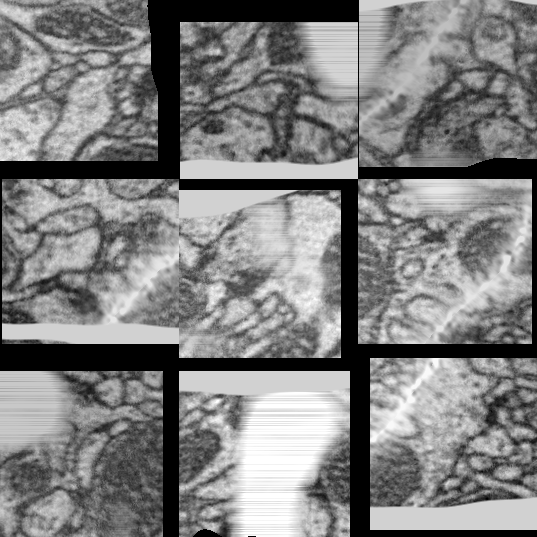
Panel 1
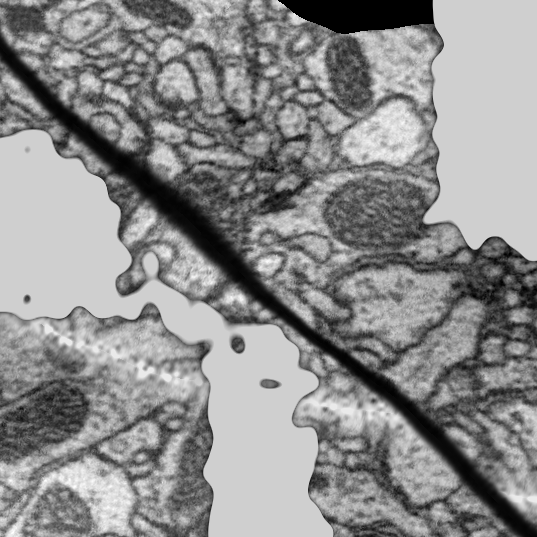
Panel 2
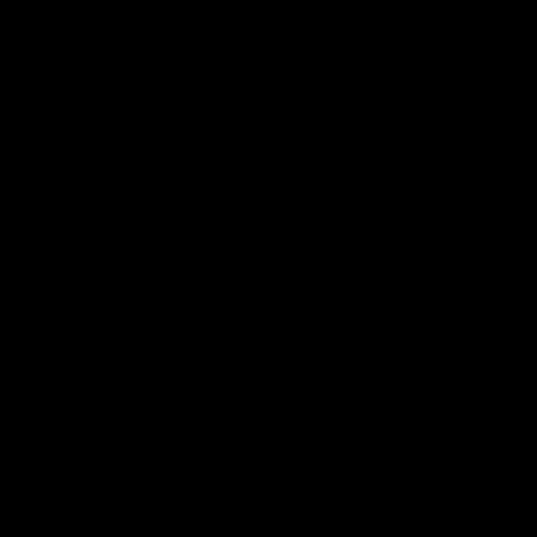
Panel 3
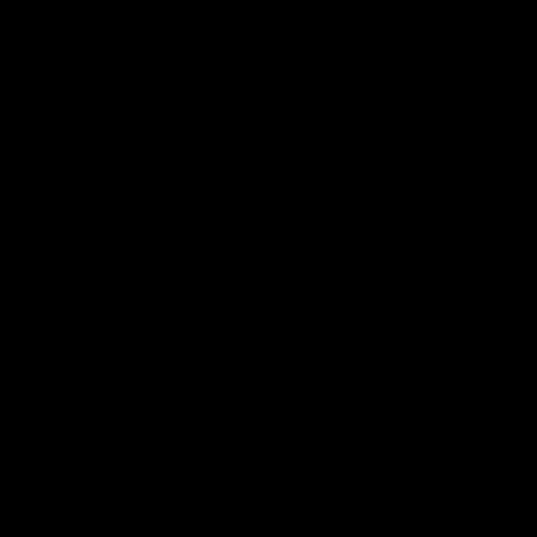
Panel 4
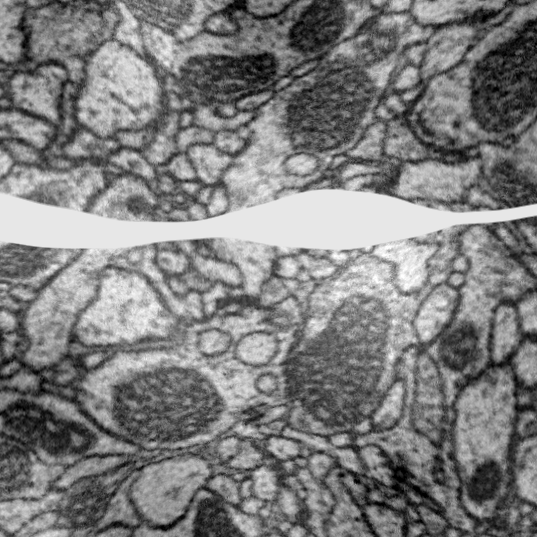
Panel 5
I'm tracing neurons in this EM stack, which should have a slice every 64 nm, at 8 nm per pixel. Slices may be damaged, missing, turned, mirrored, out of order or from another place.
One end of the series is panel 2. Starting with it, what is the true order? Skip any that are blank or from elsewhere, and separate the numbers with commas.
2, 5, 1

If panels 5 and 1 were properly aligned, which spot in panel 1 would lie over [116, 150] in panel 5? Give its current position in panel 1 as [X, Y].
[220, 102]

